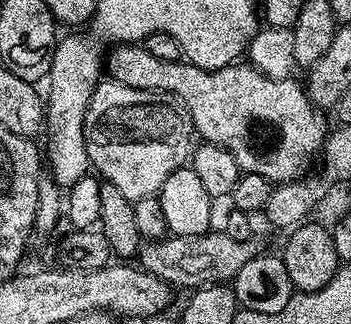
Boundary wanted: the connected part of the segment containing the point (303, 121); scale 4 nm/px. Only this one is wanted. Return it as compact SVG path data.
M119 44L112 50L105 58L110 81L174 94L185 104L194 133L232 153L244 174L265 176L272 184L294 182L308 169L311 154L322 151L329 133L326 113L311 103L304 83L294 77L273 80L250 64L206 70L186 60L160 60L142 44Z

